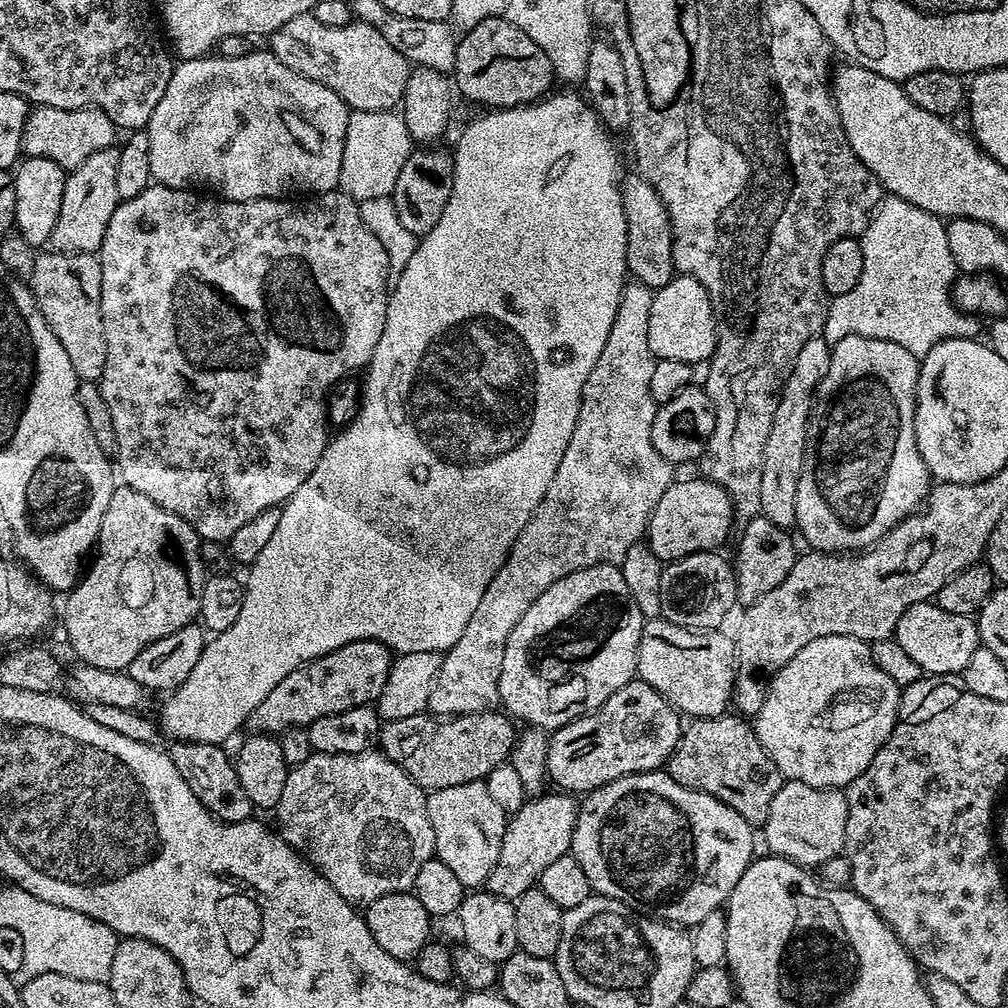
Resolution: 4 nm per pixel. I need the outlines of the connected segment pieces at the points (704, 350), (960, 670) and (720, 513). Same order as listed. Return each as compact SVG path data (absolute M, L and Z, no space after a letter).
M677 275L668 285L655 289L650 306L650 322L648 323L650 350L657 360L674 358L674 362L686 362L693 366L703 365L712 359L716 352L716 319L712 313L712 303L706 290L693 276Z
M925 602L910 606L902 618L898 618L894 638L910 658L918 662L924 674L933 676L956 676L963 674L970 663L974 650L982 647L980 626L973 617L949 614L935 602Z
M703 478L677 479L668 487L666 494L662 494L658 506L654 506L652 517L648 519L646 543L661 562L671 562L695 552L719 549L731 528L734 528L732 498L722 490L722 486Z

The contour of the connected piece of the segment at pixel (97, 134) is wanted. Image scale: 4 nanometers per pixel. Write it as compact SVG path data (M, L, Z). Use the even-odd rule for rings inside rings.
M41 104L33 107L28 113L20 147L25 157L50 158L50 162L58 162L60 168L71 170L82 166L82 162L86 162L90 154L113 147L112 139L116 135L118 135L116 125L100 108L62 110Z

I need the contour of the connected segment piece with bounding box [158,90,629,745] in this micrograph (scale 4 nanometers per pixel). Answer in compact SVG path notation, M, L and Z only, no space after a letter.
M576 90L564 91L568 92L553 91L545 96L543 100L537 100L535 104L522 104L519 108L498 108L485 111L485 116L480 116L477 120L472 120L465 126L460 141L457 142L456 148L454 147L454 182L450 190L450 202L446 202L446 210L442 210L442 218L438 218L434 230L430 230L426 235L419 237L410 262L406 262L406 270L402 270L402 274L391 285L388 293L386 326L382 330L382 338L378 338L378 346L374 346L372 361L368 363L366 369L368 377L363 377L362 380L362 399L357 414L352 419L351 424L343 430L337 431L329 439L328 445L324 447L322 458L318 458L318 466L314 466L310 478L306 478L306 482L302 482L302 486L298 486L298 490L294 490L294 494L290 499L284 501L280 508L278 527L274 529L274 535L270 537L270 542L266 542L262 554L258 554L256 561L247 569L248 580L243 581L244 605L242 611L238 613L238 622L234 622L234 626L230 626L230 630L213 635L205 643L202 658L198 658L198 666L194 666L194 670L190 672L190 678L186 678L186 682L182 682L180 687L169 695L172 697L161 706L158 724L165 737L172 740L189 740L199 744L223 745L224 740L230 739L239 728L243 729L247 725L254 706L258 706L258 702L262 702L262 698L266 698L266 694L270 694L270 690L274 690L274 686L278 686L278 682L282 682L282 678L286 678L286 674L290 674L295 668L308 664L314 658L330 654L350 642L377 640L385 644L387 648L392 649L393 653L396 654L412 651L430 651L443 654L449 652L454 646L454 642L458 642L458 638L462 638L466 625L470 623L470 618L474 615L474 609L478 606L478 602L482 602L482 594L486 594L486 586L490 586L494 574L498 574L505 558L508 557L512 543L516 541L518 534L526 526L526 522L530 522L538 502L542 502L542 498L550 484L550 478L554 476L554 470L558 468L558 462L562 460L562 454L566 450L570 434L574 434L574 422L578 418L582 386L586 382L590 370L594 370L594 366L606 346L606 338L614 326L614 318L618 314L620 297L624 294L626 277L629 275L627 268L626 214L623 213L622 194L619 193L619 182L622 175L620 156L616 153L615 146L612 145L613 137L607 128L601 124L600 117L597 116L587 99L579 91L577 91L578 93L576 93Z

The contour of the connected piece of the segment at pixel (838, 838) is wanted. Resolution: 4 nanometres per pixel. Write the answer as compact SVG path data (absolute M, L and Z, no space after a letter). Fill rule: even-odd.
M785 779L778 794L774 794L774 802L770 802L770 814L762 826L767 851L801 866L824 864L844 851L847 817L848 803L841 789L815 788L806 786L806 782Z

